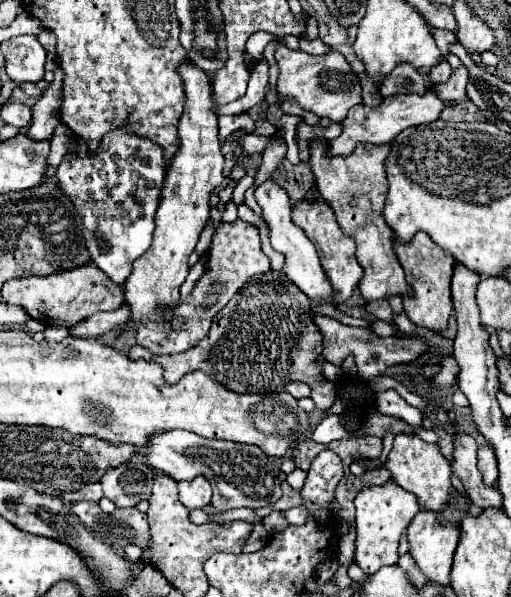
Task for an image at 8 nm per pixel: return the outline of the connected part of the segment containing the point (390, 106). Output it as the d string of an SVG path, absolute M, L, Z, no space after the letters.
M430 87L424 95L390 95L384 99L382 105L378 107L366 107L366 105L356 105L348 111L348 117L342 121L342 135L330 143L330 155L348 155L350 151L356 149L358 143L374 143L382 145L392 141L400 131L406 127L416 127L422 123L432 123L440 117L442 109L448 105L448 101L442 101L434 87Z

